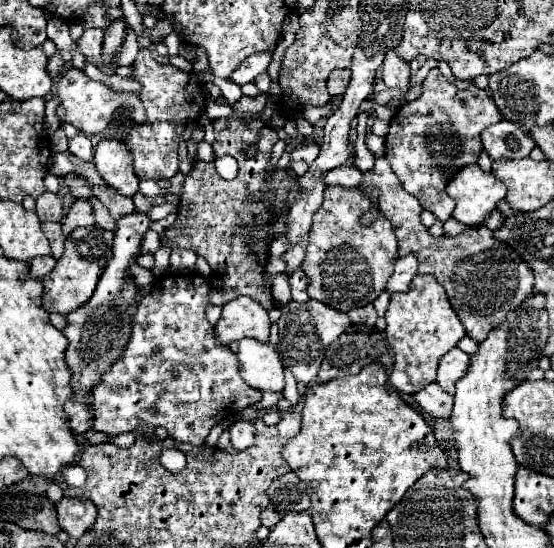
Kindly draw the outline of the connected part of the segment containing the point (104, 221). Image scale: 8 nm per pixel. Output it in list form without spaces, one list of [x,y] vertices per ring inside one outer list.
[[[89,198],[93,212],[95,212],[95,224],[101,226],[103,230],[115,230],[115,220],[109,216],[109,210],[95,198]]]

